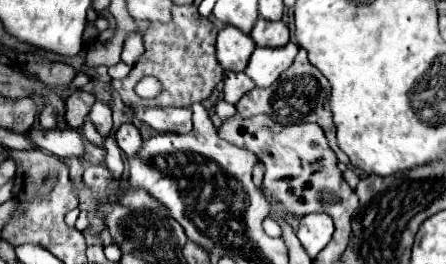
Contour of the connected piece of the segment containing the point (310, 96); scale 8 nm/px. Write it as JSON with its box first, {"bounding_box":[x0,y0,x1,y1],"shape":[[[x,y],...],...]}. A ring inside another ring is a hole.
{"bounding_box":[236,49,348,165],"shape":[[[300,49],[294,63],[290,65],[290,69],[272,87],[268,87],[268,89],[254,87],[252,91],[248,91],[248,95],[244,95],[240,99],[240,103],[236,103],[236,109],[244,119],[256,117],[256,115],[268,115],[272,121],[276,121],[280,125],[318,123],[324,129],[324,135],[326,135],[328,145],[332,147],[332,151],[338,155],[338,159],[342,163],[348,165],[348,157],[340,151],[340,147],[336,143],[336,127],[334,127],[334,121],[332,121],[332,111],[328,107],[328,99],[330,99],[328,79],[308,61],[306,51]]]}

